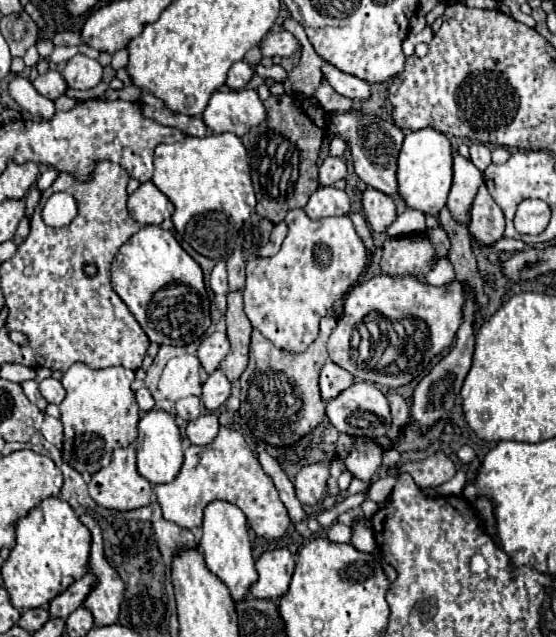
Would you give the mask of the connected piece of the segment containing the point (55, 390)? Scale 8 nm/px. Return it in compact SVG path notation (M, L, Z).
M47 377L39 383L39 391L41 395L47 399L47 403L55 403L59 405L65 399L65 389L61 385L61 381L57 381L55 377Z

